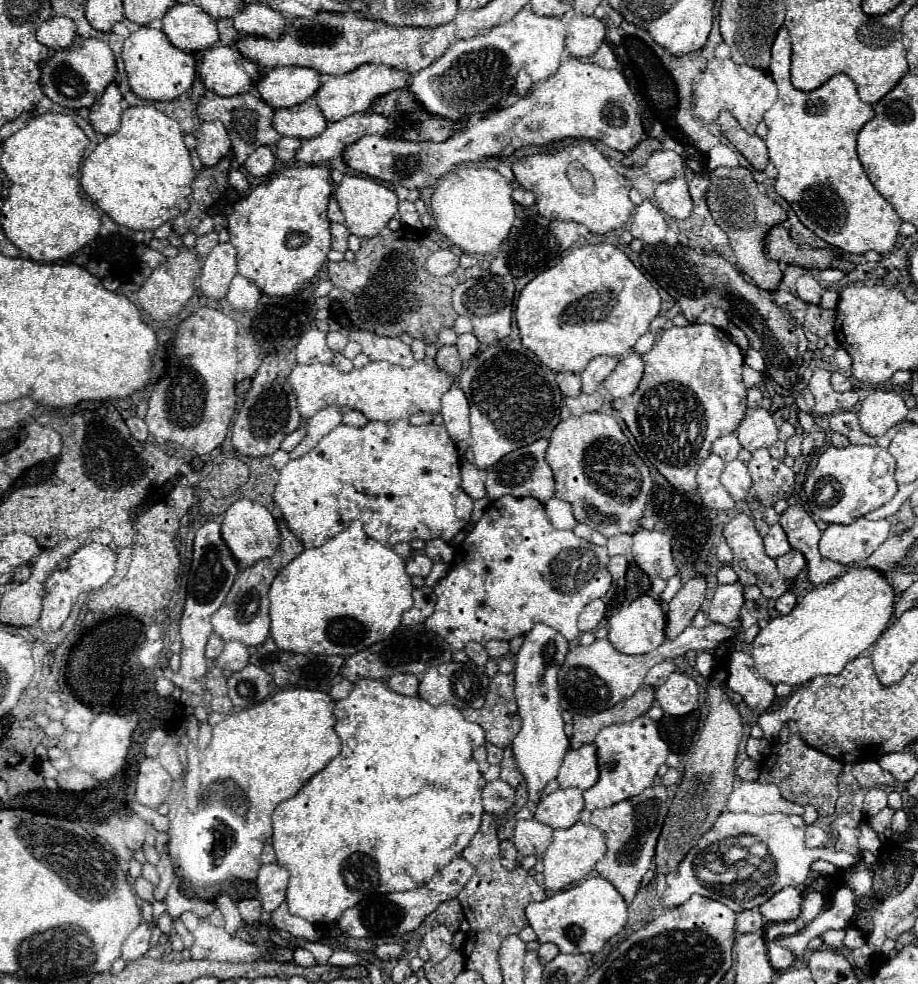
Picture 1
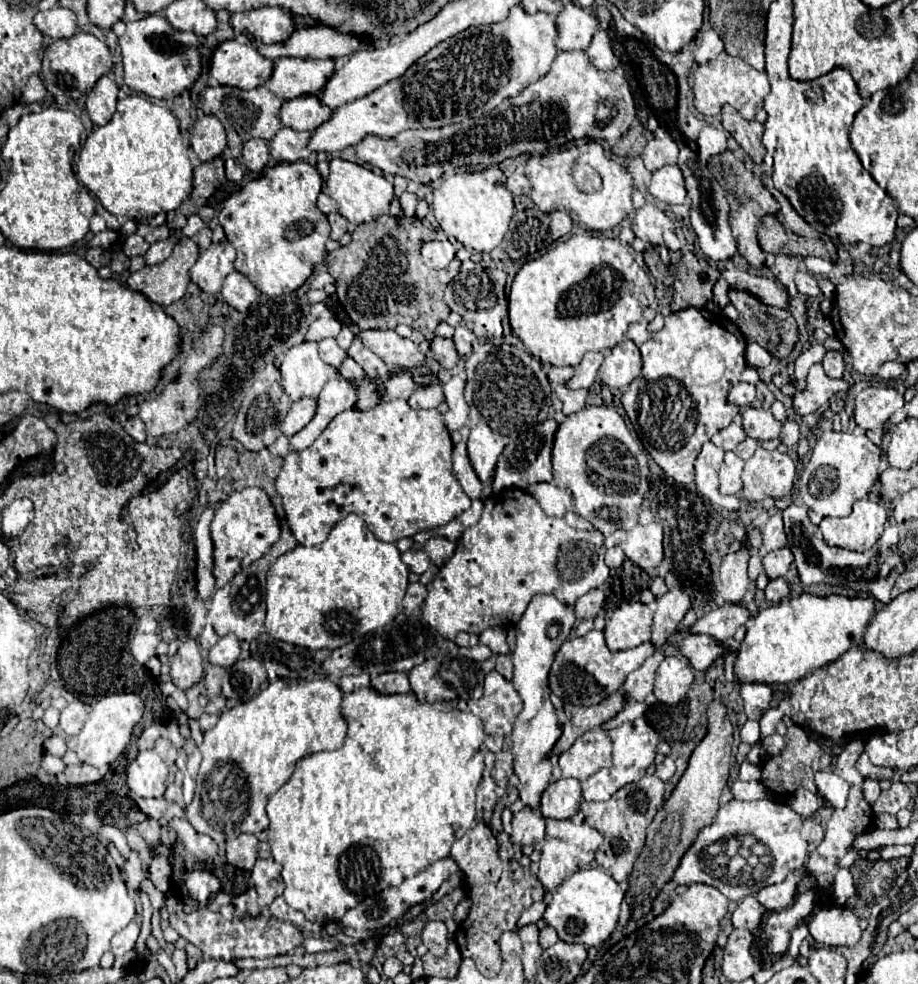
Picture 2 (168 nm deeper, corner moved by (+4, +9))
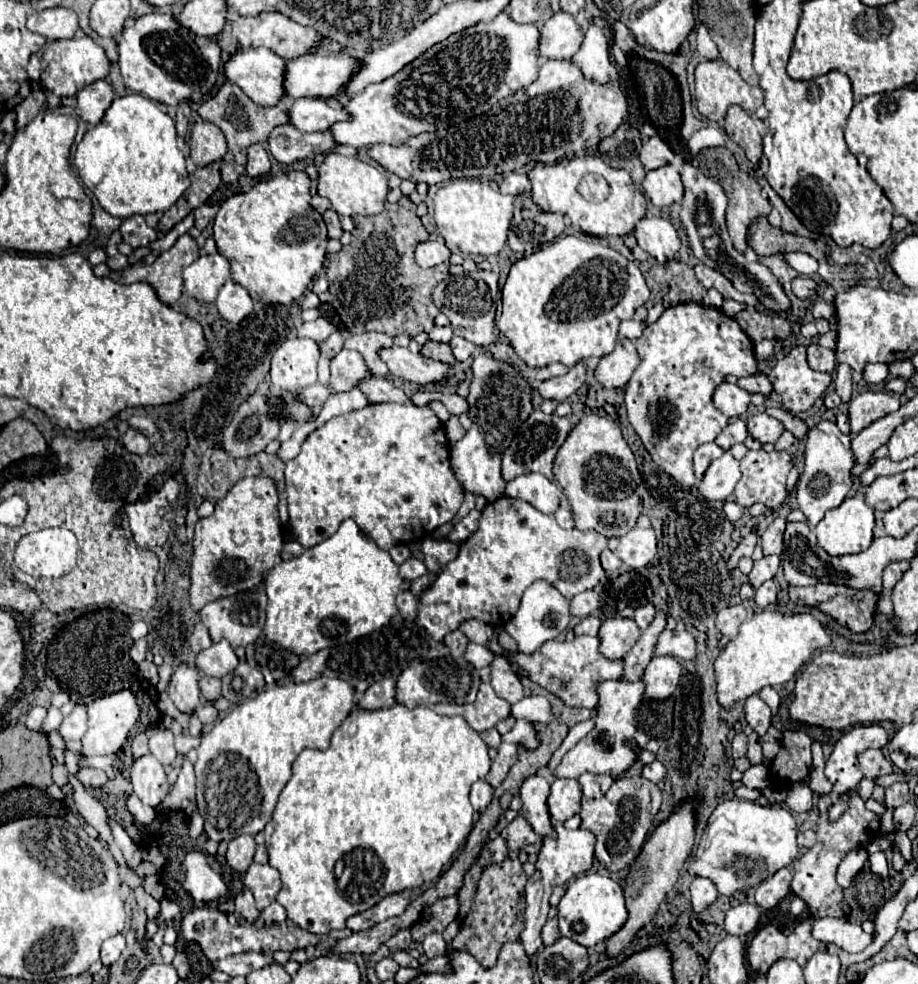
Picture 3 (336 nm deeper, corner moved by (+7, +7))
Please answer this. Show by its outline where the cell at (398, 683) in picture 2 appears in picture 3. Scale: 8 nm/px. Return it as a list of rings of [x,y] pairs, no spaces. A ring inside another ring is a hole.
[[[383,678],[367,688],[363,698],[359,700],[359,708],[363,710],[383,710],[395,704],[395,680]]]

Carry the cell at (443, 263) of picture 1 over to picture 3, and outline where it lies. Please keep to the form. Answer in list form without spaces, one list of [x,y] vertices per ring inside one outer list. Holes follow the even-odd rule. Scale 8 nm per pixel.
[[[439,238],[421,242],[421,244],[417,244],[417,250],[415,250],[415,260],[421,268],[431,268],[431,266],[437,266],[437,264],[449,262],[450,256],[449,248]]]

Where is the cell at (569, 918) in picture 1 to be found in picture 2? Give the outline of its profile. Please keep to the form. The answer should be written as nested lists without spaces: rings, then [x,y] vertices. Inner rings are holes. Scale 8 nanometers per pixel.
[[[582,868],[570,878],[566,878],[548,898],[544,910],[544,922],[558,932],[558,938],[564,942],[576,942],[584,946],[600,946],[616,928],[620,918],[620,904],[624,892],[614,882],[610,874],[602,868]]]

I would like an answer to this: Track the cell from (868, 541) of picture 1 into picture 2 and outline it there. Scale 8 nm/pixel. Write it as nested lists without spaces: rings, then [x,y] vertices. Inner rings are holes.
[[[864,498],[854,504],[850,516],[824,518],[820,522],[820,532],[828,546],[864,552],[878,542],[886,522],[888,522],[886,506],[876,500]]]

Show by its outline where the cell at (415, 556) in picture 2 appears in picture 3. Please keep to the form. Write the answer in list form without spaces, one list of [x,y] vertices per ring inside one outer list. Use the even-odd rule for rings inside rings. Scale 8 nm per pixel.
[[[409,558],[399,566],[399,576],[405,580],[417,580],[427,572],[425,564],[419,558]]]

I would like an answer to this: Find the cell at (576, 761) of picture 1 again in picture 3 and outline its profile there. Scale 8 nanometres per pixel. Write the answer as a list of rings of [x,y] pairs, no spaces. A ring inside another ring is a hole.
[[[605,680],[597,686],[597,716],[595,728],[581,738],[561,760],[555,770],[557,778],[579,778],[583,772],[593,774],[611,774],[619,778],[637,762],[637,742],[635,742],[635,708],[641,702],[645,692],[643,680],[623,682],[623,680]]]

